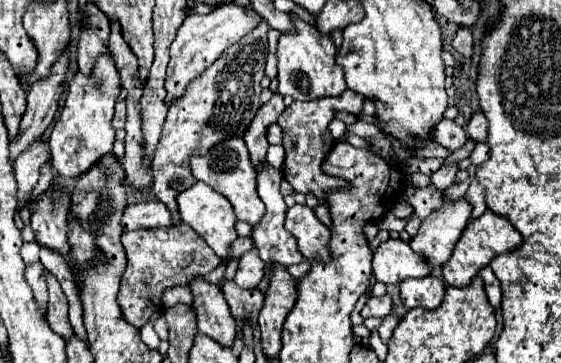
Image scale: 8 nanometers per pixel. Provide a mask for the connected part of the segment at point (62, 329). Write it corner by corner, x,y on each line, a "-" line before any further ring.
46,270
46,282
48,282
48,294
50,294
48,324
62,338
70,338
72,336
72,326
70,326
70,320
68,320
68,300
64,296
56,276
48,270

